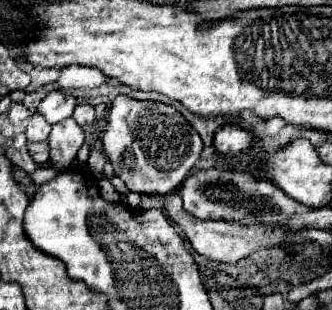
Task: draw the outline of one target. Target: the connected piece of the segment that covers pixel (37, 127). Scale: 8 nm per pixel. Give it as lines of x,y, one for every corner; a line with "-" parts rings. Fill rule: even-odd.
35,113
29,119
25,135
27,135
27,141
45,141
49,137
49,131
51,131
51,125
41,117
41,113

